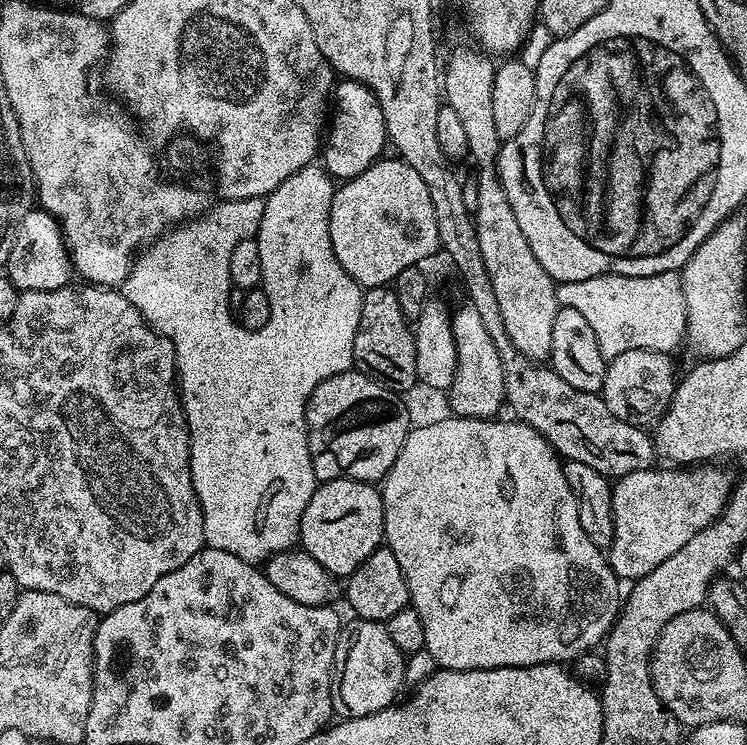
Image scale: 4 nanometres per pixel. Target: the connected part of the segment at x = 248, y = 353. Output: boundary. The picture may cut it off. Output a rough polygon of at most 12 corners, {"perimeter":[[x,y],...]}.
{"perimeter":[[319,163],[264,200],[270,322],[195,218],[122,291],[174,346],[207,547],[259,565],[318,486],[304,409],[364,292]]}

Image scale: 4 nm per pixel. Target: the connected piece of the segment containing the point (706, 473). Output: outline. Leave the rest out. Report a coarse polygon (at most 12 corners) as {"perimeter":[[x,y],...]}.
{"perimeter":[[712,462],[613,483],[606,555],[641,580],[719,518]]}

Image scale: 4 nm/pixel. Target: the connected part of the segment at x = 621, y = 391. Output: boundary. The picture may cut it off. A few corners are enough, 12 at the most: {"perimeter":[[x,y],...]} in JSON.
{"perimeter":[[628,350],[605,367],[610,412],[657,421],[677,386],[669,353]]}

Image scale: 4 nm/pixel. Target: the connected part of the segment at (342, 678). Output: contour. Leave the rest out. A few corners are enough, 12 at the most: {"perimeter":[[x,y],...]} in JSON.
{"perimeter":[[387,623],[338,634],[332,710],[366,718],[397,703],[405,653]]}

